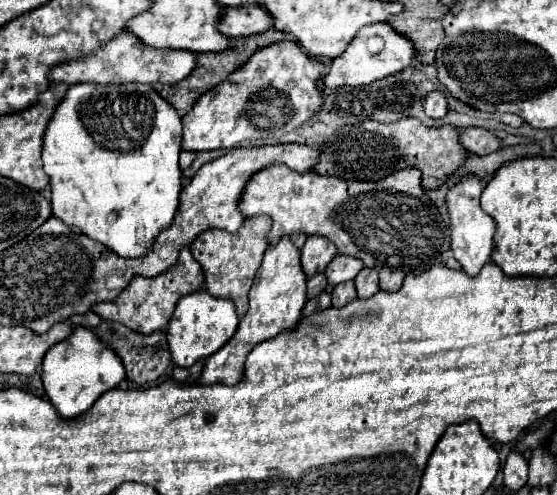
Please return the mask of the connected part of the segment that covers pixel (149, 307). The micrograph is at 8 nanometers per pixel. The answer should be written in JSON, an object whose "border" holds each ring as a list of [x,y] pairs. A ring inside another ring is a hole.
{"border":[[[184,247],[182,253],[180,253],[178,263],[172,269],[168,269],[166,273],[156,275],[156,277],[134,277],[130,281],[130,285],[114,301],[96,303],[92,307],[92,311],[98,313],[104,319],[122,323],[122,325],[130,327],[132,331],[154,333],[154,331],[166,329],[166,325],[168,325],[180,297],[184,297],[188,293],[194,293],[194,291],[198,291],[202,287],[204,287],[204,271],[196,263],[196,259],[192,257],[190,247]]]}

